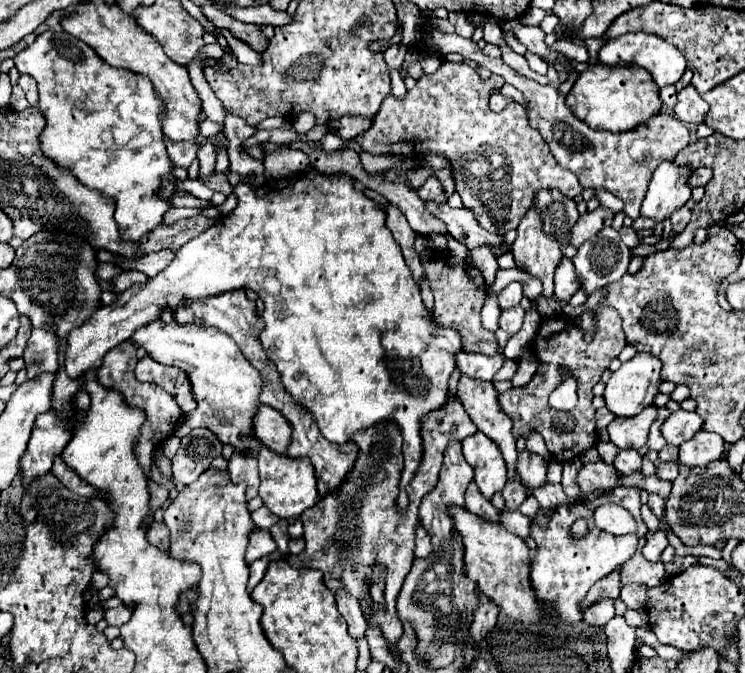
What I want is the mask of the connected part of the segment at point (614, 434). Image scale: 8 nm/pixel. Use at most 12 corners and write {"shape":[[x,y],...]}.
{"shape":[[657,408],[607,426],[617,448],[643,448]]}

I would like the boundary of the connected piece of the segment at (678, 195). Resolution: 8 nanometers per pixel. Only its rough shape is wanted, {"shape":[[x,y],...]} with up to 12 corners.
{"shape":[[675,162],[653,172],[641,216],[663,222],[691,198],[689,176]]}

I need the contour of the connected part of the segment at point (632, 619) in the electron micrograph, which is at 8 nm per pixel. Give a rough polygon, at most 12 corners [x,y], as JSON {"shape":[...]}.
{"shape":[[627,610],[625,620],[631,626],[647,626],[645,610]]}

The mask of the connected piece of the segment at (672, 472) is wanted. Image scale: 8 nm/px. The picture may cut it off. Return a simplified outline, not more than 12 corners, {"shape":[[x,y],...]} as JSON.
{"shape":[[659,464],[655,476],[673,482],[677,464]]}

